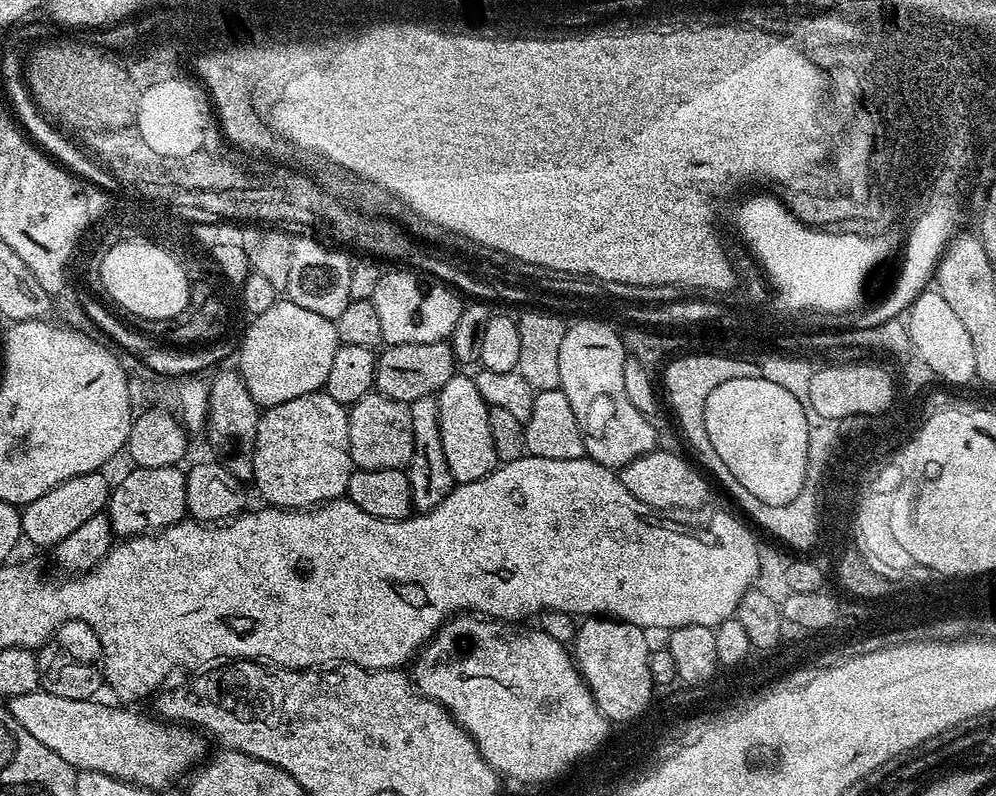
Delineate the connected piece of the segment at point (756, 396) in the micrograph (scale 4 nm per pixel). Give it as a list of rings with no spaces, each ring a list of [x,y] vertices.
[[[747,374],[730,378],[730,382],[722,382],[722,386],[715,388],[710,398],[706,398],[704,429],[710,438],[710,446],[714,446],[718,458],[726,462],[726,470],[730,470],[730,474],[734,474],[754,498],[762,498],[762,502],[770,506],[782,506],[798,498],[807,472],[807,424],[802,403],[789,387]]]

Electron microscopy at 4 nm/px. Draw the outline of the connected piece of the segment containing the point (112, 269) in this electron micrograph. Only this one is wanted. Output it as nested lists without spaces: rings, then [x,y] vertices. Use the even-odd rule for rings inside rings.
[[[143,243],[120,244],[108,255],[106,270],[101,278],[108,279],[107,299],[128,311],[129,317],[140,316],[143,320],[174,318],[186,306],[190,287],[186,268],[176,268],[174,262],[164,256],[162,250],[150,250]]]

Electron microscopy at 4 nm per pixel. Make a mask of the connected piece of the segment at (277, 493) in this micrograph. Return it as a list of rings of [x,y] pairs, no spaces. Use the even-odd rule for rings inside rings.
[[[321,390],[263,409],[252,460],[254,487],[269,505],[299,510],[341,499],[354,471],[348,441],[348,408]]]

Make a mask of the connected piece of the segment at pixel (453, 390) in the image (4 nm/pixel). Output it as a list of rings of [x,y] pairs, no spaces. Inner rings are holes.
[[[457,374],[442,386],[442,390],[435,395],[438,406],[438,426],[442,434],[442,451],[446,453],[446,463],[450,465],[450,474],[456,484],[466,482],[478,482],[478,478],[486,478],[498,466],[496,451],[494,450],[494,437],[490,434],[490,418],[488,417],[489,406],[478,394],[478,386],[471,375]]]

